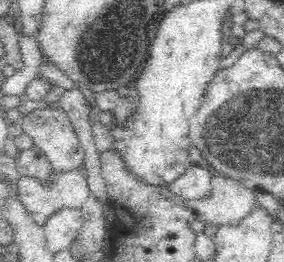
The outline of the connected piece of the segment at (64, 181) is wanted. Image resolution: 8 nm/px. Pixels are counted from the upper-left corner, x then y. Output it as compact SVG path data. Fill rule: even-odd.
M67 171L56 178L55 186L46 190L33 178L20 177L19 195L31 218L43 228L46 220L63 210L79 210L88 196L87 180L78 171Z

